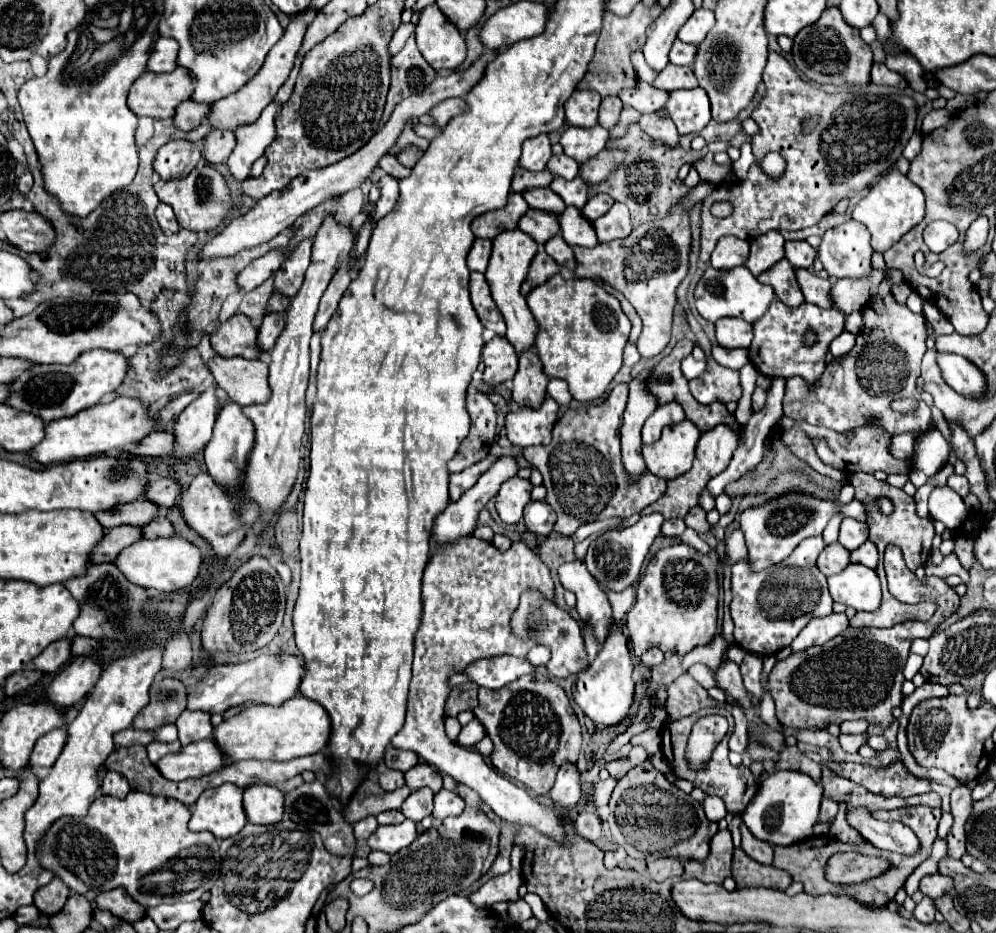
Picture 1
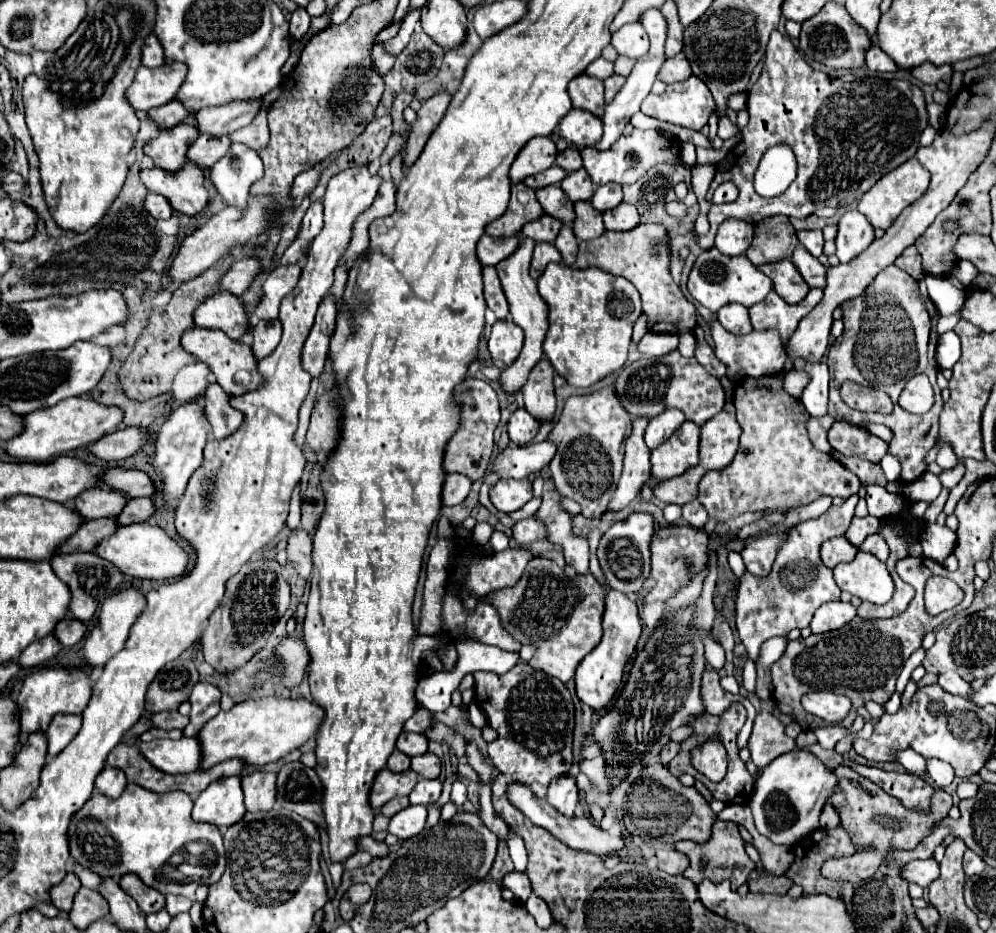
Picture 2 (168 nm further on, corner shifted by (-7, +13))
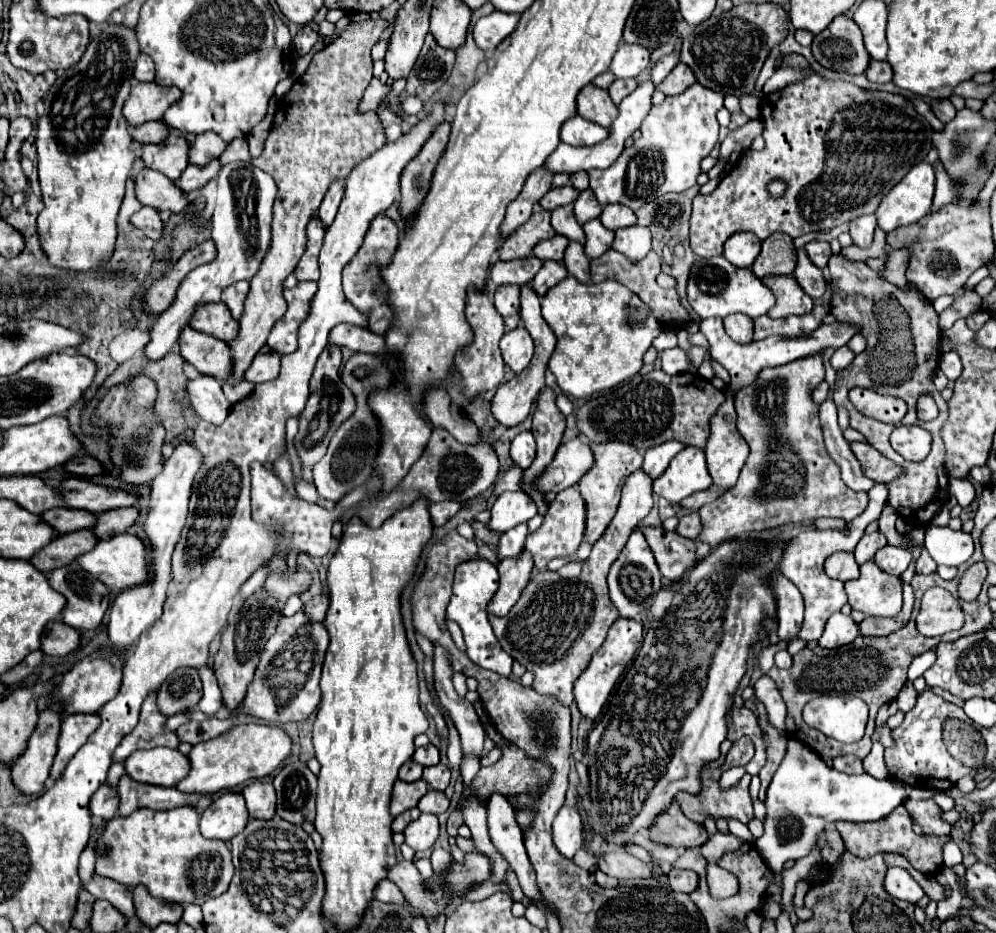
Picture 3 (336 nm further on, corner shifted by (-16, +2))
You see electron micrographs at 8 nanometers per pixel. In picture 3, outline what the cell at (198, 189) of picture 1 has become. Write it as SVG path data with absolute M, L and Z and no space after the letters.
M142 169L136 177L136 197L142 205L154 207L158 211L184 213L190 207L186 193L162 173L154 169Z

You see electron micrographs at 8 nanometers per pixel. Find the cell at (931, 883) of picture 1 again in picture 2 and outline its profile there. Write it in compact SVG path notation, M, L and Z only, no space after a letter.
M935 858L929 860L911 860L901 870L901 878L909 884L919 884L921 888L927 888L935 878L939 878L939 866Z

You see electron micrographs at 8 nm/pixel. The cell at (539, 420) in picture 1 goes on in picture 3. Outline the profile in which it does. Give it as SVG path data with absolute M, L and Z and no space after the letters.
M522 431L514 437L512 447L510 447L510 457L516 465L520 465L522 469L528 469L528 465L536 457L536 441L530 431Z

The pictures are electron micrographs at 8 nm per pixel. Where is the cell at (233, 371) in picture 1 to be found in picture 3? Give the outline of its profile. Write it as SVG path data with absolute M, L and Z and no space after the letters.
M184 327L180 333L180 355L202 375L232 381L234 359L228 343L212 335L192 331L192 327Z

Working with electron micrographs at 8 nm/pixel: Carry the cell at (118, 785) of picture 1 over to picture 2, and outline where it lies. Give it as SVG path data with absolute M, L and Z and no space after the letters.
M105 766L103 774L99 774L99 778L95 778L95 788L107 798L119 798L119 794L125 790L125 786L127 786L127 780L125 780L123 770L115 770L109 766Z

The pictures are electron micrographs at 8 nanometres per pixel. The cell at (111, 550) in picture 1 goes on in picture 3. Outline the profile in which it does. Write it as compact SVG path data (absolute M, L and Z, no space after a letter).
M92 529L66 533L66 535L60 535L56 541L52 541L52 545L36 553L36 557L30 559L30 563L36 565L40 571L48 573L58 567L66 567L74 563L80 555L92 551L96 543L98 543L98 537L94 535Z

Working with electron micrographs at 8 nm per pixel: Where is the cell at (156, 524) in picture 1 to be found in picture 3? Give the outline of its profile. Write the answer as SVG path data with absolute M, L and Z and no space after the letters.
M124 507L124 509L112 509L110 513L98 515L98 523L94 525L94 533L98 539L110 539L118 533L128 531L140 517L140 511L136 507Z

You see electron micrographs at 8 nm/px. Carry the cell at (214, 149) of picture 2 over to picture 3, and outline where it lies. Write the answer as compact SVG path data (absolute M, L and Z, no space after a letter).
M218 159L212 161L210 165L188 165L176 183L180 189L184 189L188 193L188 191L204 187L210 179L214 179L218 175L218 171L220 171Z

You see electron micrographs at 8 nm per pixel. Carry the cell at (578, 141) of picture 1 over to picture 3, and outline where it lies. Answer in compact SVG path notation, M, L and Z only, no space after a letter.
M576 115L576 117L568 119L562 125L560 137L568 145L586 147L586 145L596 145L596 143L604 141L608 137L608 129L604 129L604 127L600 127L600 125L592 123L592 121L586 121L584 117Z

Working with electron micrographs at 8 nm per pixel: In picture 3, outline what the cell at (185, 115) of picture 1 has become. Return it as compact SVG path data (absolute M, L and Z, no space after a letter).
M160 119L160 121L148 121L140 127L132 127L130 133L132 133L134 141L138 141L138 143L162 143L168 137L170 129Z

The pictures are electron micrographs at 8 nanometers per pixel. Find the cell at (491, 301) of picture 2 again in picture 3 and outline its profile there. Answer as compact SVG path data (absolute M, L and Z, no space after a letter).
M500 285L494 293L496 311L502 315L506 329L516 329L520 323L520 287Z

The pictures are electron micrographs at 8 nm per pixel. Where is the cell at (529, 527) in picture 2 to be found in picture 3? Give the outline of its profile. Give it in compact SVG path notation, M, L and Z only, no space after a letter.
M526 549L514 557L502 559L498 563L500 587L492 597L488 611L496 615L508 613L516 605L522 589L528 585L532 569L534 569L534 559L532 559L532 553L528 553Z

